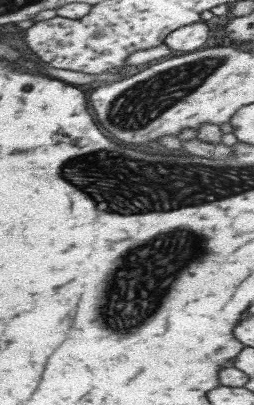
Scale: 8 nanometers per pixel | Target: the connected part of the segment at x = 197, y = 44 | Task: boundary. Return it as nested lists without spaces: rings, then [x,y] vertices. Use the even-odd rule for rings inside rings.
[[[199,20],[186,26],[180,26],[172,30],[164,37],[163,43],[174,52],[194,52],[201,48],[208,38],[208,26]]]

